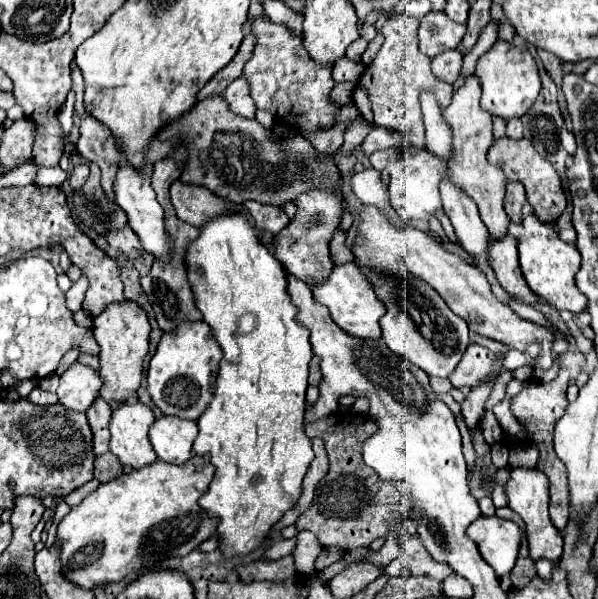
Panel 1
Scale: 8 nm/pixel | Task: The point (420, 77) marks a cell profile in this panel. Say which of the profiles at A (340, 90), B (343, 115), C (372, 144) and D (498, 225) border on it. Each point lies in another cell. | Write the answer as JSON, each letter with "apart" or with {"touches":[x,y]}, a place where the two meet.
{"A":{"touches":[352,94]},"B":{"touches":[356,107]},"C":{"touches":[391,129]},"D":{"touches":[451,100]}}

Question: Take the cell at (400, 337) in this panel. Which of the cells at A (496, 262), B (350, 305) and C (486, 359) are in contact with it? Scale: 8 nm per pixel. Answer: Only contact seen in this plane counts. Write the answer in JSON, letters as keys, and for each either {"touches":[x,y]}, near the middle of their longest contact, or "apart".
{"A":"apart","B":{"touches":[375,296]},"C":{"touches":[460,360]}}

